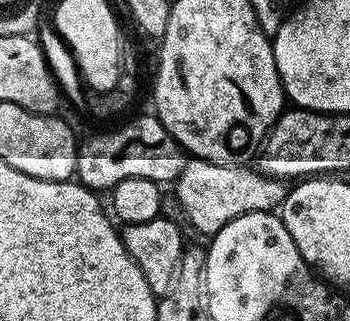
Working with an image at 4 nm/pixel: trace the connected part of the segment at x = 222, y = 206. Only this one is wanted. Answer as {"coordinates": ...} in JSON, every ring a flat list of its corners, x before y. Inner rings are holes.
{"coordinates":[[192,160,185,165,184,173,174,183,174,197,180,203,183,217,188,217,188,222,196,230,201,230,205,236,217,234,230,220,247,214,250,210,275,211,283,203,289,192,289,187,279,178,269,178,259,169,247,170,247,165,237,164,234,166,219,166,213,162]]}

